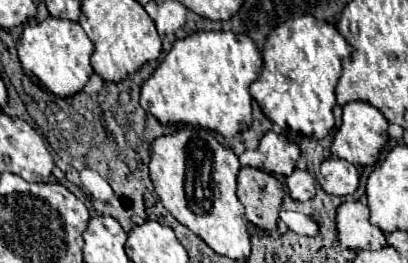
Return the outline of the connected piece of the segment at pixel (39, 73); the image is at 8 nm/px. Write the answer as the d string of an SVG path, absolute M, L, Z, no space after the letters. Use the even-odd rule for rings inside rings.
M47 17L45 21L27 27L19 37L17 51L25 73L37 85L41 85L43 89L57 97L71 97L83 91L87 79L93 73L93 67L89 63L93 55L93 43L83 31L83 27L69 19Z

